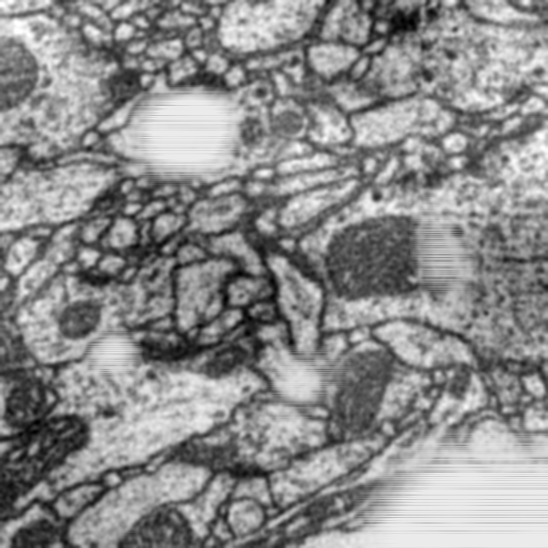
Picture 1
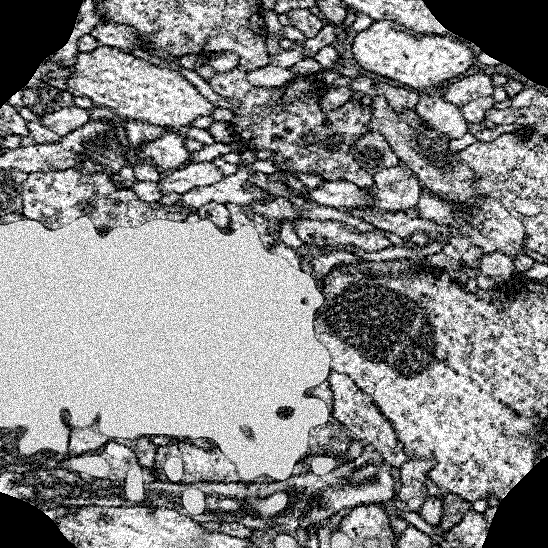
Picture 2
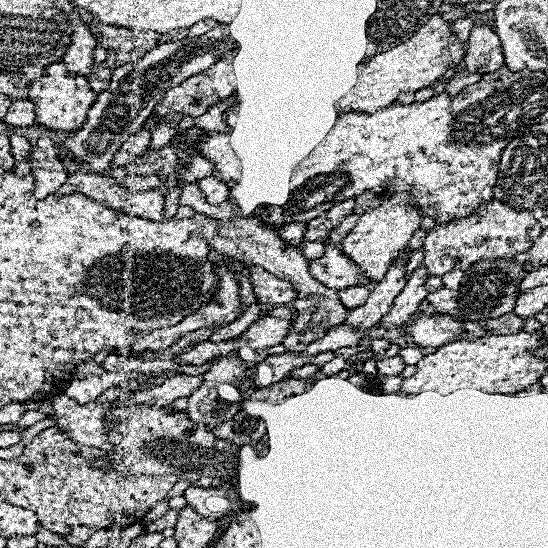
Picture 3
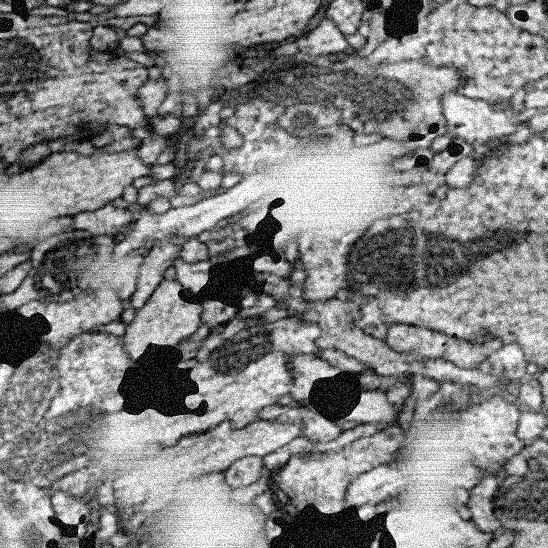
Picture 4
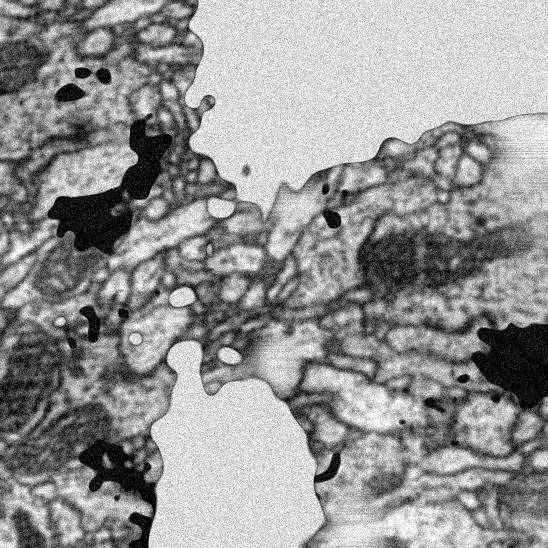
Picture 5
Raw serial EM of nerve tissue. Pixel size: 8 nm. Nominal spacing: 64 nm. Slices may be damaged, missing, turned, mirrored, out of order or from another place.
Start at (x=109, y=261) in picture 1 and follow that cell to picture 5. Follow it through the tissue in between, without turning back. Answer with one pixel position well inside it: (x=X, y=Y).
(x=64, y=267)

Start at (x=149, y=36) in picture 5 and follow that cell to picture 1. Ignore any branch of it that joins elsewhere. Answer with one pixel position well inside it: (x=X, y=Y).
(x=174, y=49)

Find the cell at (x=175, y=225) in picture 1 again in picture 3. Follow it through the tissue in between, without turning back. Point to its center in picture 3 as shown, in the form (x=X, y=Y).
(x=404, y=305)

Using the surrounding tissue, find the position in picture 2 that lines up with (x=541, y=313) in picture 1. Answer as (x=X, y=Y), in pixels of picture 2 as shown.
(x=478, y=451)

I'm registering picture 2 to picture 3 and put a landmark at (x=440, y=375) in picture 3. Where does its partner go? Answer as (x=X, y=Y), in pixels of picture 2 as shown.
(x=182, y=102)

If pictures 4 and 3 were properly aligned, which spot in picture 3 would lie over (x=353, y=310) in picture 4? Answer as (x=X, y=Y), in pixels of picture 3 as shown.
(x=196, y=235)

